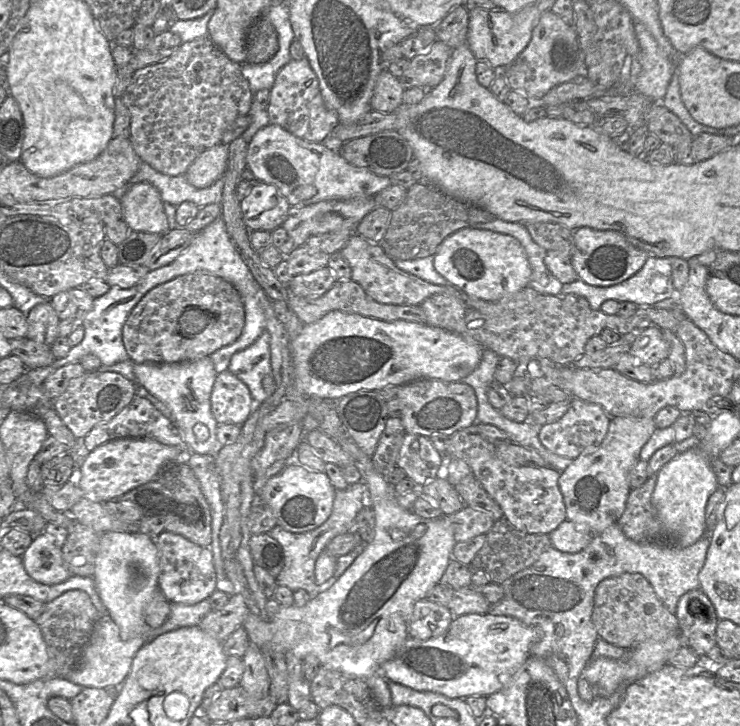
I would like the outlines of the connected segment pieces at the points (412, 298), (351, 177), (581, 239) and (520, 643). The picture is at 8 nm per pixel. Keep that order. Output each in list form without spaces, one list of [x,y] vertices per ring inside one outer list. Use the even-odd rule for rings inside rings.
[[[354,234],[340,250],[342,256],[351,267],[351,279],[361,285],[364,291],[374,300],[385,304],[418,305],[423,300],[436,294],[453,295],[462,299],[467,306],[470,296],[460,288],[447,284],[445,286],[432,284],[416,275],[407,273],[395,265],[378,243],[373,243],[358,234]]]
[[[272,123],[258,130],[249,142],[246,164],[258,181],[275,185],[290,206],[374,197],[392,184],[387,176],[353,166],[335,149],[326,146],[325,140],[309,142]]]
[[[586,226],[573,231],[574,252],[572,265],[578,278],[595,286],[612,286],[635,275],[645,264],[650,254],[632,245],[625,236],[616,230],[597,230]]]
[[[466,614],[454,617],[448,629],[438,637],[418,640],[408,637],[395,655],[383,663],[381,673],[395,682],[417,691],[432,691],[454,699],[489,696],[502,690],[513,674],[530,658],[531,647],[538,641],[539,631],[522,621],[505,615]]]

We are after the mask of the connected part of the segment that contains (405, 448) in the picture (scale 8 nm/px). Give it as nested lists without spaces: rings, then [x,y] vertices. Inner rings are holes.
[[[406,434],[400,448],[397,466],[402,468],[407,477],[416,485],[424,486],[427,482],[438,477],[444,458],[445,455],[438,452],[433,446],[430,436]]]

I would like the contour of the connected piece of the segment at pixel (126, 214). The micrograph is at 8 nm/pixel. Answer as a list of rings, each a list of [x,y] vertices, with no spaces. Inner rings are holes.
[[[147,182],[132,185],[120,199],[123,220],[131,231],[163,235],[170,230],[164,202],[157,188]]]

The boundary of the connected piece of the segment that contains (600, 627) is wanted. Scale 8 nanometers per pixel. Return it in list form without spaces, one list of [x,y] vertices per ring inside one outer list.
[[[623,573],[598,584],[594,594],[592,621],[599,638],[628,651],[648,640],[680,635],[676,615],[665,607],[649,581],[639,573]]]

